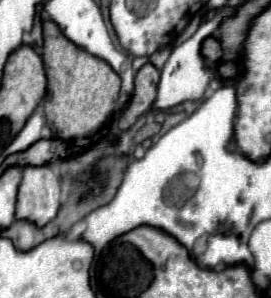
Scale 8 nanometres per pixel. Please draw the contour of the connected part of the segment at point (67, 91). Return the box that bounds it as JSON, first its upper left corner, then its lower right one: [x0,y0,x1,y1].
[43,21,121,139]

